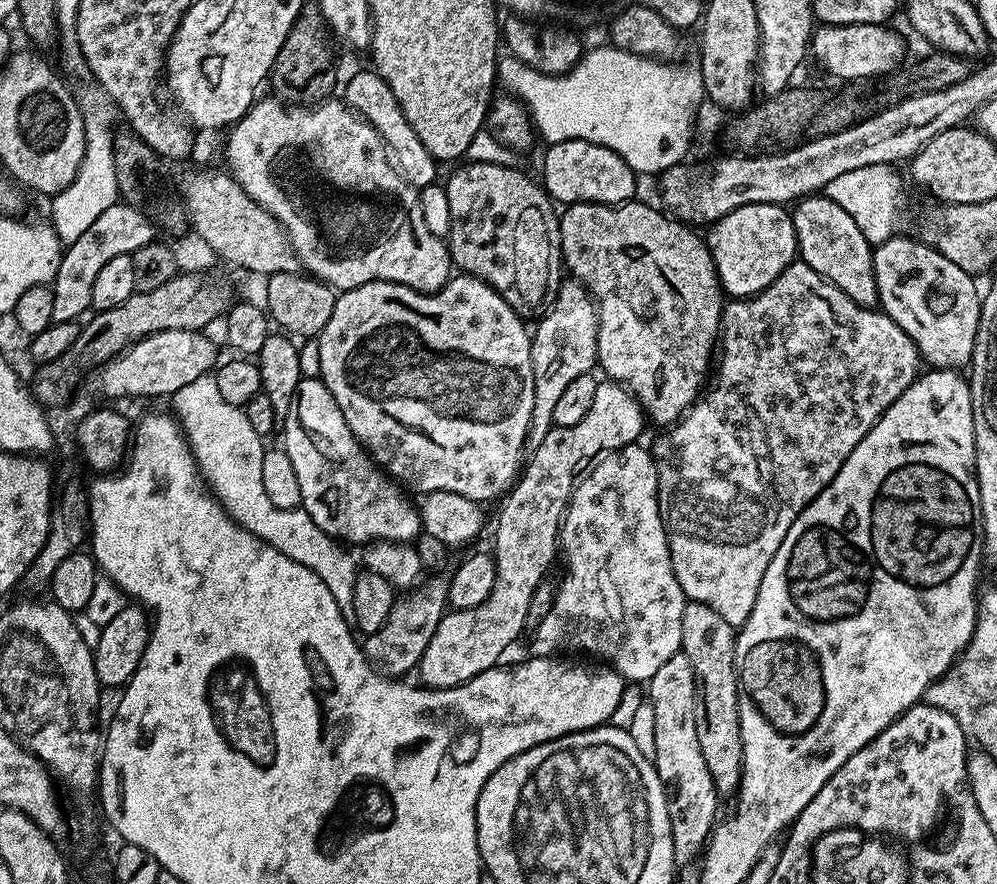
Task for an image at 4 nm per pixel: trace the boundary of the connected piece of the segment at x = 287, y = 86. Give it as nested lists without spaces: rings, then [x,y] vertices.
[[[314,2],[305,3],[300,16],[294,22],[278,58],[274,58],[270,73],[270,85],[275,99],[283,100],[289,106],[315,106],[324,103],[333,95],[332,87],[336,84],[336,64],[332,61],[330,29],[324,23],[320,7]]]

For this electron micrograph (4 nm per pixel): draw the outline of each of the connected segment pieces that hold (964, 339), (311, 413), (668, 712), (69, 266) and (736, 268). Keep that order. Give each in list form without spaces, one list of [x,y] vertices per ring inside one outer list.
[[[911,235],[891,236],[886,242],[875,245],[872,253],[874,276],[880,294],[879,307],[890,319],[898,322],[916,344],[921,361],[933,369],[960,370],[972,363],[972,351],[980,329],[981,289],[976,289],[973,273],[962,270],[950,258],[946,258],[931,243],[911,240]]]
[[[301,378],[290,410],[282,417],[282,447],[290,454],[298,486],[302,486],[303,510],[333,540],[363,546],[381,540],[395,544],[415,541],[420,535],[420,513],[404,495],[405,489],[374,463],[346,426],[334,394],[319,378]]]
[[[683,651],[676,652],[668,662],[659,667],[658,674],[654,674],[654,678],[647,681],[646,696],[654,706],[654,754],[656,755],[654,763],[660,781],[670,793],[668,814],[672,818],[672,845],[677,865],[683,866],[683,864],[690,863],[692,859],[695,861],[703,853],[708,836],[712,833],[718,820],[718,815],[716,816],[716,799],[718,799],[716,783],[712,781],[710,770],[706,766],[706,758],[702,758],[702,746],[698,746],[696,679],[694,670],[690,666],[690,658],[684,655]]]
[[[118,202],[110,206],[110,210],[105,210],[94,221],[94,226],[90,226],[90,230],[82,234],[82,238],[78,238],[63,249],[58,274],[50,285],[54,294],[53,324],[71,320],[79,321],[80,315],[91,309],[94,278],[98,278],[98,270],[102,270],[102,266],[110,262],[110,258],[127,256],[157,239],[151,222],[143,216],[142,212],[139,207]]]
[[[782,204],[738,206],[711,225],[709,232],[706,243],[718,265],[720,286],[732,298],[756,296],[766,290],[798,256],[792,213]]]

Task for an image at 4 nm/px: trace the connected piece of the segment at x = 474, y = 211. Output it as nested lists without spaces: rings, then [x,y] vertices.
[[[465,163],[465,168],[460,168],[453,174],[449,180],[446,180],[448,189],[448,197],[450,198],[450,234],[446,241],[448,251],[452,253],[453,265],[461,273],[478,278],[482,282],[489,284],[494,291],[498,292],[505,302],[511,306],[522,318],[539,317],[541,313],[547,309],[549,304],[554,302],[554,298],[558,294],[562,283],[562,257],[560,254],[560,222],[558,219],[557,209],[554,207],[553,201],[550,199],[547,192],[539,183],[536,184],[524,172],[519,172],[516,166],[506,166],[500,164],[479,164]]]

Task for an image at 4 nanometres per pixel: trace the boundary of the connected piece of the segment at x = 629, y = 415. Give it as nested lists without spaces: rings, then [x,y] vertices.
[[[605,379],[597,383],[594,402],[590,402],[582,422],[561,428],[553,426],[546,434],[542,446],[527,457],[511,489],[512,500],[503,501],[496,520],[494,590],[490,590],[490,598],[482,606],[445,611],[418,665],[423,687],[453,688],[501,663],[500,655],[519,638],[520,631],[525,631],[530,597],[549,575],[552,559],[557,559],[560,525],[572,489],[597,458],[637,443],[644,424],[644,410],[635,396],[623,384]]]

